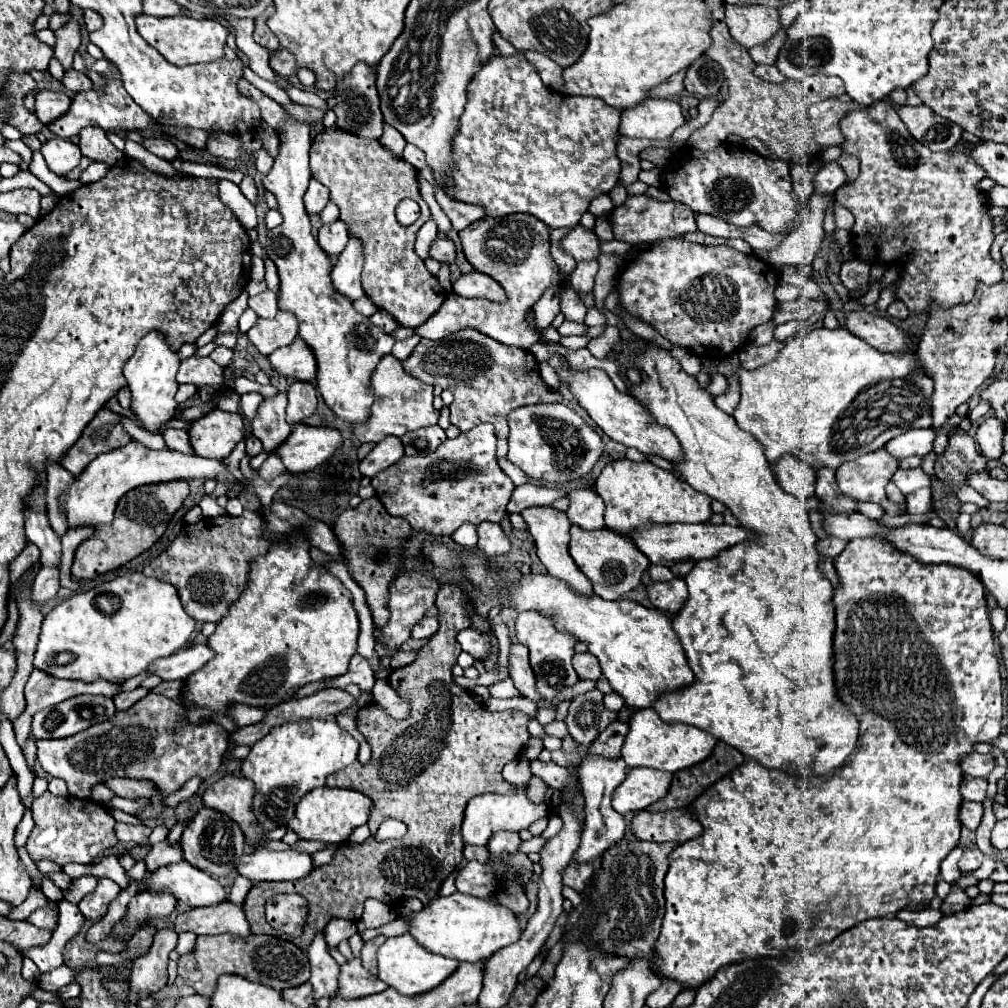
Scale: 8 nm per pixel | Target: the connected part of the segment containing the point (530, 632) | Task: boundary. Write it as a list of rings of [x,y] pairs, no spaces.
[[[522,611],[516,619],[516,637],[522,645],[530,649],[530,665],[536,673],[538,691],[544,699],[554,699],[562,687],[578,683],[578,675],[574,673],[574,667],[570,663],[574,655],[576,639],[568,633],[558,631],[550,617],[546,619],[538,611]]]

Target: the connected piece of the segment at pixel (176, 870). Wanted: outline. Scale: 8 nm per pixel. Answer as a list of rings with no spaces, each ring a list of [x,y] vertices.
[[[186,861],[160,867],[150,875],[148,887],[168,889],[178,901],[190,907],[206,907],[226,901],[224,887],[214,877]]]

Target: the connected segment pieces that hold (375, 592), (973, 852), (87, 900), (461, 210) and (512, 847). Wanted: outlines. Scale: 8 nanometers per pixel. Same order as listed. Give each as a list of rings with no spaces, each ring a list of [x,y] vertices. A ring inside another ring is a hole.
[[[370,497],[366,501],[362,501],[356,509],[346,509],[332,525],[332,531],[338,539],[338,543],[342,545],[342,561],[348,567],[348,573],[352,575],[352,579],[364,589],[368,605],[372,609],[372,619],[376,627],[382,627],[388,619],[390,619],[390,611],[388,611],[388,587],[394,581],[398,569],[402,567],[402,541],[410,539],[412,535],[412,527],[400,519],[400,517],[392,517],[386,513],[386,509],[382,507],[382,503],[376,497]],[[390,531],[400,531],[400,547],[392,545],[394,537],[390,535]],[[366,543],[376,543],[376,545],[386,545],[386,549],[390,551],[388,559],[382,559],[382,563],[372,563],[370,557],[366,557]]]
[[[966,849],[964,851],[964,857],[960,859],[960,863],[958,863],[958,869],[960,869],[960,873],[964,875],[964,873],[972,873],[972,871],[976,871],[978,867],[980,867],[980,863],[982,863],[982,851],[980,849]]]
[[[104,877],[104,879],[100,879],[96,891],[90,893],[90,895],[86,895],[86,897],[78,903],[78,909],[80,909],[80,913],[82,913],[86,919],[96,921],[96,919],[100,919],[100,917],[106,915],[108,905],[112,903],[112,899],[114,899],[120,891],[122,891],[122,889],[120,889],[114,881],[110,881],[110,879]]]
[[[428,165],[420,170],[420,174],[434,187],[435,197],[438,199],[438,203],[442,205],[444,213],[448,215],[454,231],[462,231],[462,229],[468,227],[470,223],[474,223],[474,221],[478,221],[478,219],[484,217],[482,207],[474,207],[474,205],[468,205],[468,203],[464,205],[464,203],[458,203],[458,201],[450,199],[438,186],[436,181],[434,181],[431,168]]]
[[[498,831],[488,841],[490,853],[514,853],[520,845],[520,837],[512,831]]]

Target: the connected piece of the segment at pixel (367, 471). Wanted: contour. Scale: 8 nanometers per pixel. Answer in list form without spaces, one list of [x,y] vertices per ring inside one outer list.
[[[386,437],[382,443],[374,445],[374,449],[366,455],[366,459],[362,459],[360,473],[364,477],[374,477],[376,473],[394,465],[402,455],[404,455],[404,449],[402,449],[400,439],[398,437]]]

